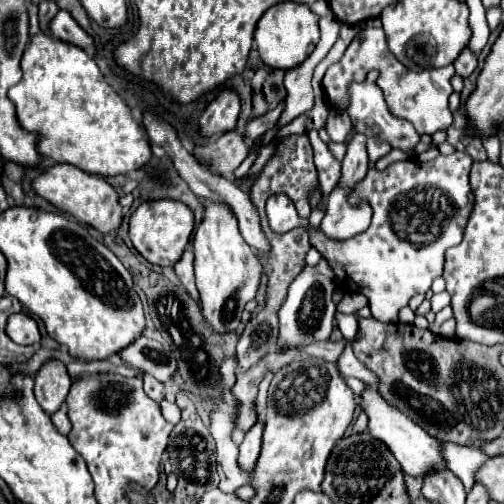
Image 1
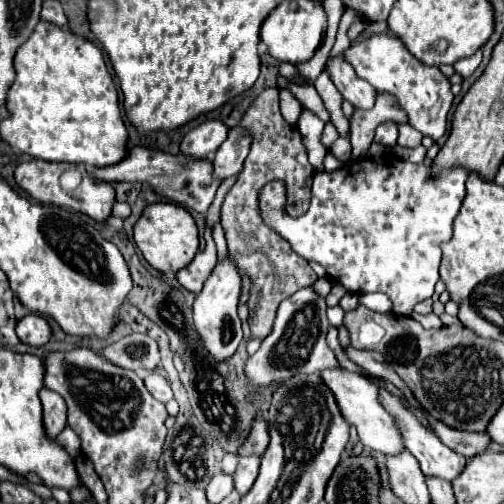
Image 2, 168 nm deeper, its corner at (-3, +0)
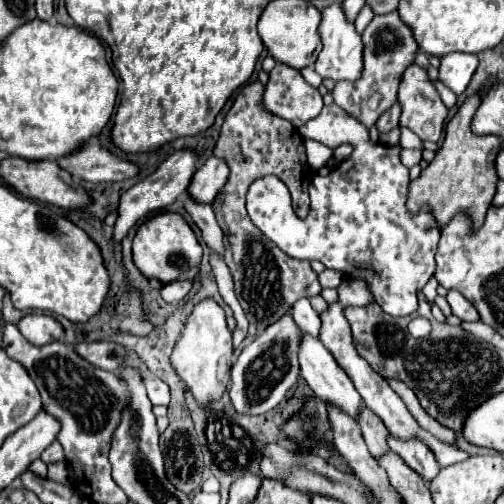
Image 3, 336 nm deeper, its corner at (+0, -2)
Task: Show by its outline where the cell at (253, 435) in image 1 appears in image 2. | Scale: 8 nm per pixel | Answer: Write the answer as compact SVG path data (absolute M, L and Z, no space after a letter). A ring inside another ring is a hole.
M253 453L253 455L247 455L247 457L239 457L239 465L237 465L237 471L235 471L235 489L245 495L255 477L259 473L259 455Z

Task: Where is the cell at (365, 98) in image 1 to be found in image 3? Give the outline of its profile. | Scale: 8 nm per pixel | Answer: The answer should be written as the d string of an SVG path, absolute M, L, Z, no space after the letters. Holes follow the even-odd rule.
M332 3L322 11L322 21L318 27L318 35L322 41L322 51L314 65L320 77L328 77L332 81L356 81L362 75L362 41L354 29L354 23L346 19L342 3Z

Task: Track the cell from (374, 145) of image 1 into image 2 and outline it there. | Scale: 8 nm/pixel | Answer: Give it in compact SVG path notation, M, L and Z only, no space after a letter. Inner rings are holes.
M395 121L381 123L375 131L375 143L381 143L385 147L395 147L395 143L397 143L397 123Z

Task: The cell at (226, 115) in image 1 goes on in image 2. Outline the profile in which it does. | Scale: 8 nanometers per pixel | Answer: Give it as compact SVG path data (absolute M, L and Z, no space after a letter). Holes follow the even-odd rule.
M209 119L189 131L181 143L181 153L193 157L213 157L219 145L227 139L229 127L221 119Z

